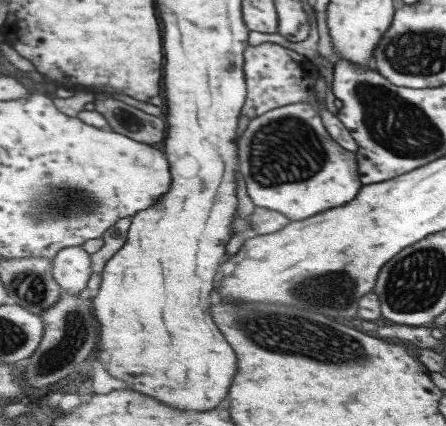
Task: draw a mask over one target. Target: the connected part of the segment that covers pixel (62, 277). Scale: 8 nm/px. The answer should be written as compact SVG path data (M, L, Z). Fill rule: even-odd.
M70 246L54 258L55 278L65 291L83 292L92 273L92 254L83 246Z

